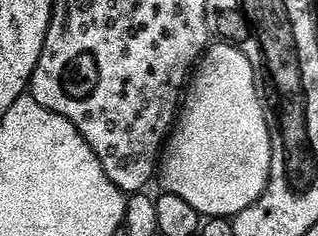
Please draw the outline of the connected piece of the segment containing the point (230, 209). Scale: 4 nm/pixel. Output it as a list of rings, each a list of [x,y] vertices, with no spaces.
[[[229,44],[214,45],[211,45],[206,53],[202,55],[188,83],[188,89],[184,94],[184,105],[181,107],[173,131],[162,151],[160,182],[162,178],[161,189],[165,193],[180,196],[180,200],[188,200],[188,204],[192,204],[192,208],[196,208],[196,212],[207,219],[224,218],[230,220],[233,219],[234,215],[244,212],[244,208],[256,204],[256,200],[260,200],[260,196],[266,190],[268,176],[270,175],[270,165],[272,164],[272,140],[268,132],[264,108],[260,104],[260,96],[258,95],[256,80],[254,79],[254,69],[252,68],[252,64],[248,64],[248,56],[244,56],[244,52],[240,52],[235,46]]]

